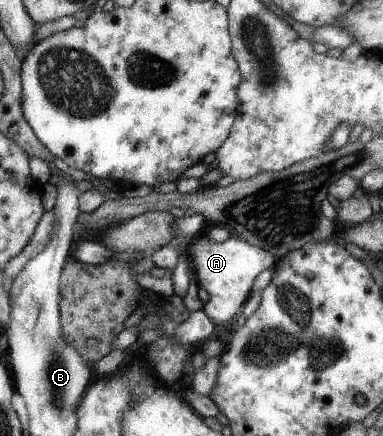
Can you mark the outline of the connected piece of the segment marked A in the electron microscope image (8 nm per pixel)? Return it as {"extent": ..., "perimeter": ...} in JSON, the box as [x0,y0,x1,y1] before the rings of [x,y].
{"extent":[189,234,277,327],"perimeter":[[[200,234],[190,244],[189,251],[189,260],[193,264],[193,280],[209,295],[207,303],[203,304],[201,310],[212,321],[214,327],[226,325],[232,321],[236,313],[242,311],[250,298],[250,287],[253,287],[254,279],[257,279],[262,271],[273,268],[277,262],[270,251],[237,239],[235,235],[222,243],[214,243]]]}

